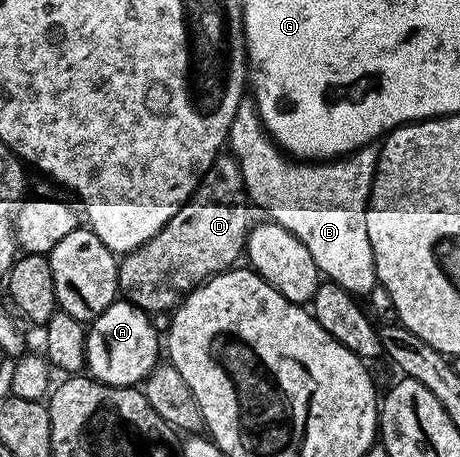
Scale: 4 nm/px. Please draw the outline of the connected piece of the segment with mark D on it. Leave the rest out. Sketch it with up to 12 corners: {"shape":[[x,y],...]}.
{"shape":[[218,155],[165,228],[120,260],[120,294],[172,312],[245,255],[251,204]]}

